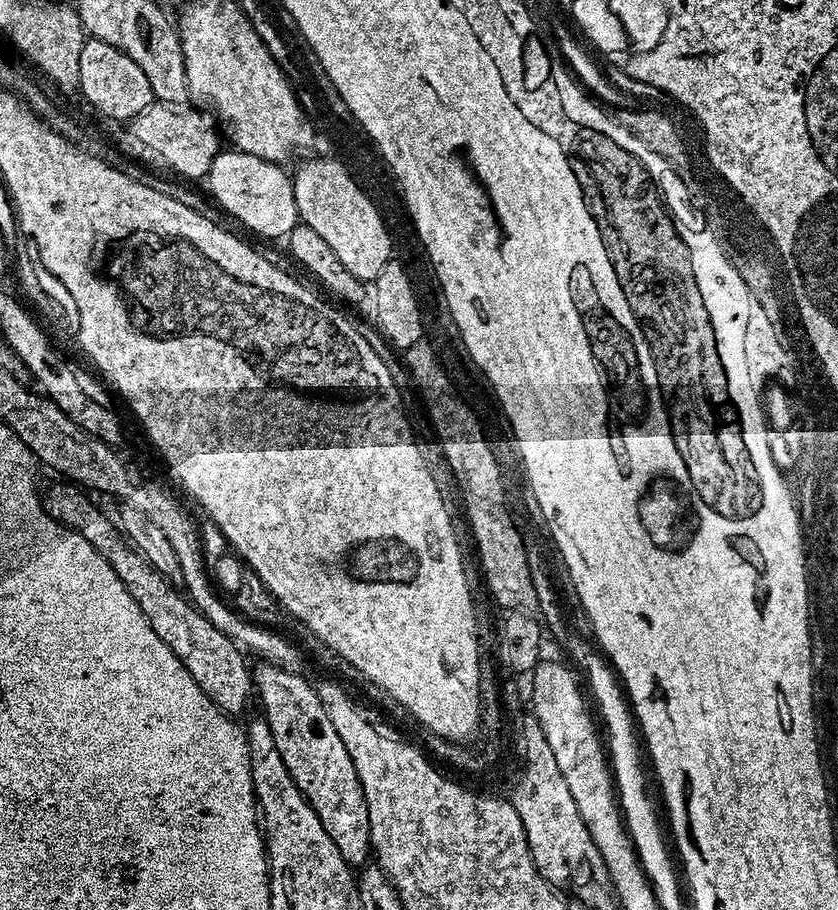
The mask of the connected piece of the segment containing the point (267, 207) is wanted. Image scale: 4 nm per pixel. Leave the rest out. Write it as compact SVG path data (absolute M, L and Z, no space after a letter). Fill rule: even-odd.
M239 150L231 151L217 151L212 164L209 166L206 183L208 182L209 186L212 187L213 197L211 196L211 199L217 205L220 203L234 219L241 220L250 231L257 232L260 236L287 237L295 224L298 223L298 213L296 203L294 202L294 190L292 189L292 181L289 173L284 173L283 171L285 169L281 165L272 164L270 161L258 158L254 154L246 154Z

